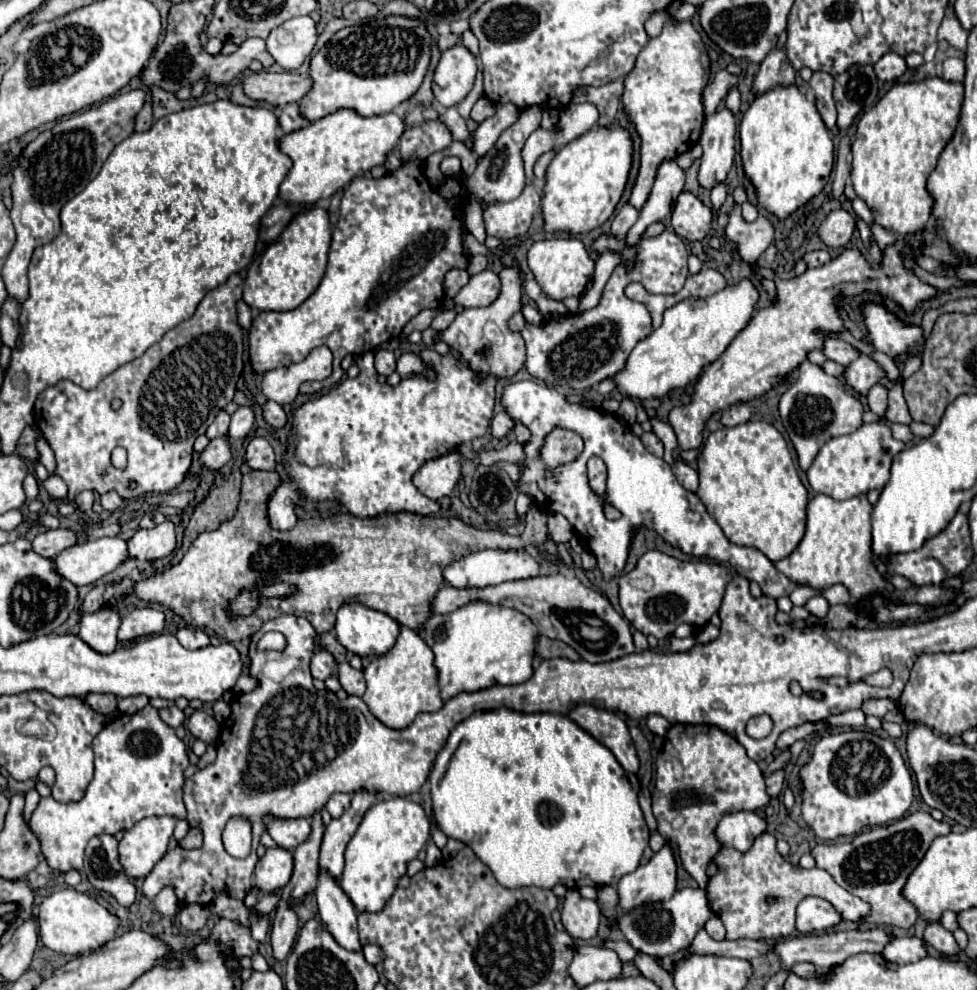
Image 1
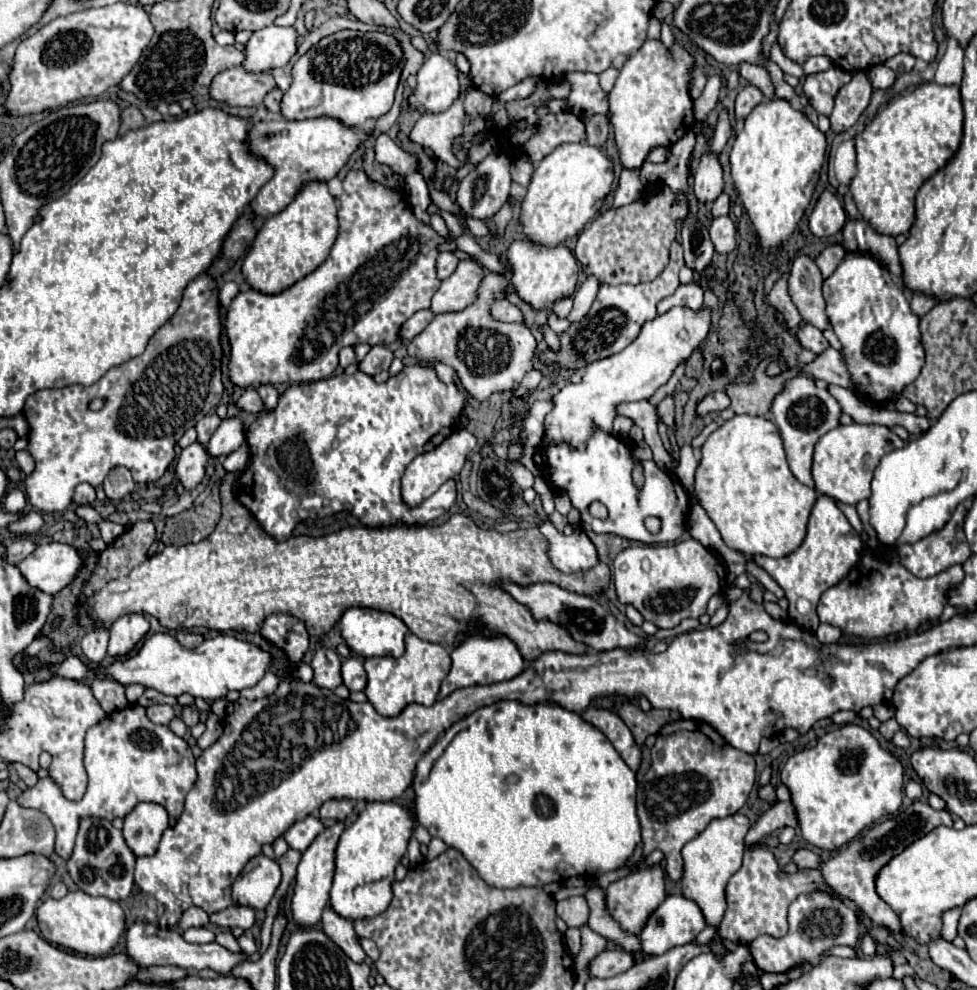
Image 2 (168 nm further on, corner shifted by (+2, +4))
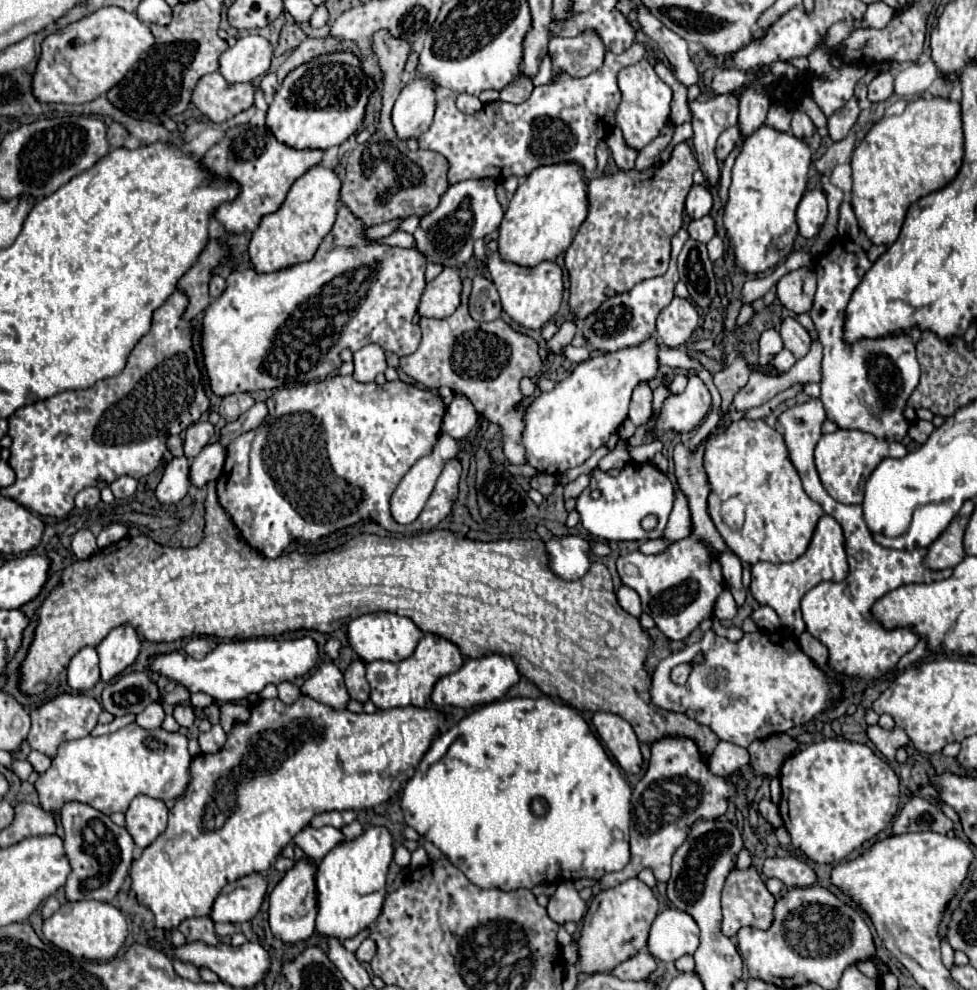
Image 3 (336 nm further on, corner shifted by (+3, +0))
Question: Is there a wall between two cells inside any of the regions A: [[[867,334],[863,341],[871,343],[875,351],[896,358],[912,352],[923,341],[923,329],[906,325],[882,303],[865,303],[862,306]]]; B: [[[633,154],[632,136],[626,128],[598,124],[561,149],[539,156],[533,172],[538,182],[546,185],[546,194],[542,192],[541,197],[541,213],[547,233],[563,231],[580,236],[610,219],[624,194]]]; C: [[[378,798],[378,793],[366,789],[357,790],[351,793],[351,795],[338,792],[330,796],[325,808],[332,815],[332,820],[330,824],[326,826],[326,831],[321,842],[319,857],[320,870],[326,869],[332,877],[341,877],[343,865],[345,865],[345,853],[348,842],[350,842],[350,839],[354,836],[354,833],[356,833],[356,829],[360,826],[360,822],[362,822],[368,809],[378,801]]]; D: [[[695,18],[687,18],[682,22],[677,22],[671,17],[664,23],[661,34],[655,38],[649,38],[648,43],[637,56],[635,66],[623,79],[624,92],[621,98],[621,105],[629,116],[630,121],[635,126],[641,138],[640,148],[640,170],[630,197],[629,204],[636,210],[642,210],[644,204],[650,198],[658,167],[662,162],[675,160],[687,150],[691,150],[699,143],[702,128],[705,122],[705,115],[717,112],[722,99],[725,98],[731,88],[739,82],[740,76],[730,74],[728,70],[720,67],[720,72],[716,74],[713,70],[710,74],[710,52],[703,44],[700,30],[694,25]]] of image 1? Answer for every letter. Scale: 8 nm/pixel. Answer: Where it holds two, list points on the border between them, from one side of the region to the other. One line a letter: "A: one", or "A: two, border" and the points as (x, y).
A: one
B: two, border (558, 150), (548, 163), (543, 183)
C: two, border (351, 795), (349, 805), (338, 817), (332, 819)
D: two, border (713, 74), (702, 90), (705, 114)

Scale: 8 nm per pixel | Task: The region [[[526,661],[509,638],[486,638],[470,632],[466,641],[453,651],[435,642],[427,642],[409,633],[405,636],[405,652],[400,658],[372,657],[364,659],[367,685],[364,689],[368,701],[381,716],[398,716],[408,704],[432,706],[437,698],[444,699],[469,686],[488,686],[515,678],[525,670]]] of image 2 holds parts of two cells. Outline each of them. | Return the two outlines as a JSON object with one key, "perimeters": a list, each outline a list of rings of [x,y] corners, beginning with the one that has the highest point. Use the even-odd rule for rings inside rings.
{"perimeters":[[[[472,631],[466,637],[465,642],[462,642],[451,651],[451,668],[445,681],[441,682],[438,698],[447,698],[449,694],[459,690],[459,688],[488,686],[496,682],[511,680],[511,678],[521,674],[525,667],[526,661],[520,655],[516,644],[509,638],[506,638],[506,636],[486,638]]],[[[409,633],[405,636],[405,652],[400,658],[372,657],[364,659],[368,701],[381,716],[398,716],[408,704],[432,706],[439,697],[441,682],[451,668],[451,651],[435,642],[427,642]]]]}

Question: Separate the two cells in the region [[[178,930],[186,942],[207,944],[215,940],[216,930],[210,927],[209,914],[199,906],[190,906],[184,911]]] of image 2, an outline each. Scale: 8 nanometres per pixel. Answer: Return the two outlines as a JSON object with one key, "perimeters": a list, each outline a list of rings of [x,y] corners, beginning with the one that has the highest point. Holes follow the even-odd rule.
{"perimeters":[[[[190,906],[190,908],[184,911],[178,925],[178,930],[183,932],[191,927],[210,927],[209,914],[202,910],[202,908],[199,908],[199,906]]],[[[191,927],[181,932],[181,936],[184,938],[184,940],[186,940],[186,942],[198,944],[207,944],[207,942],[214,941],[215,934],[216,930],[214,930],[212,927]]]]}

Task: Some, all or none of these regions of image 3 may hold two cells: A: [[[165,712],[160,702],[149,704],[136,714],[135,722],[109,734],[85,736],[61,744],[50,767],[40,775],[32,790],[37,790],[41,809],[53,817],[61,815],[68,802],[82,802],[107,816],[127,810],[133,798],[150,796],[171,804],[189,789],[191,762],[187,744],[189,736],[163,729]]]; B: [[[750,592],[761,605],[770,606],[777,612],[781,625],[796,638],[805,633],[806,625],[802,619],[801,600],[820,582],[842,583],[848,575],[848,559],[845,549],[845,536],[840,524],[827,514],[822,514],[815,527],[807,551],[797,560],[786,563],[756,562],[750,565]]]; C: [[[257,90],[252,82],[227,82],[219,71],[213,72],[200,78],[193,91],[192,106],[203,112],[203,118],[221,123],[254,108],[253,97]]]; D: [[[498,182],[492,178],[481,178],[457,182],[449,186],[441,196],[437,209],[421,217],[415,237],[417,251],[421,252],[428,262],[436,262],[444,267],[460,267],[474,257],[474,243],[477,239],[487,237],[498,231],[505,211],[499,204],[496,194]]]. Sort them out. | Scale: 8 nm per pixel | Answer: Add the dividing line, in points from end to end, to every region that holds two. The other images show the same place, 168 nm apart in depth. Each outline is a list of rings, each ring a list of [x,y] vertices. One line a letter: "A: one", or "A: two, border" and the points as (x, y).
A: two, border (134, 722), (146, 729), (162, 727)
B: one
C: one
D: one

